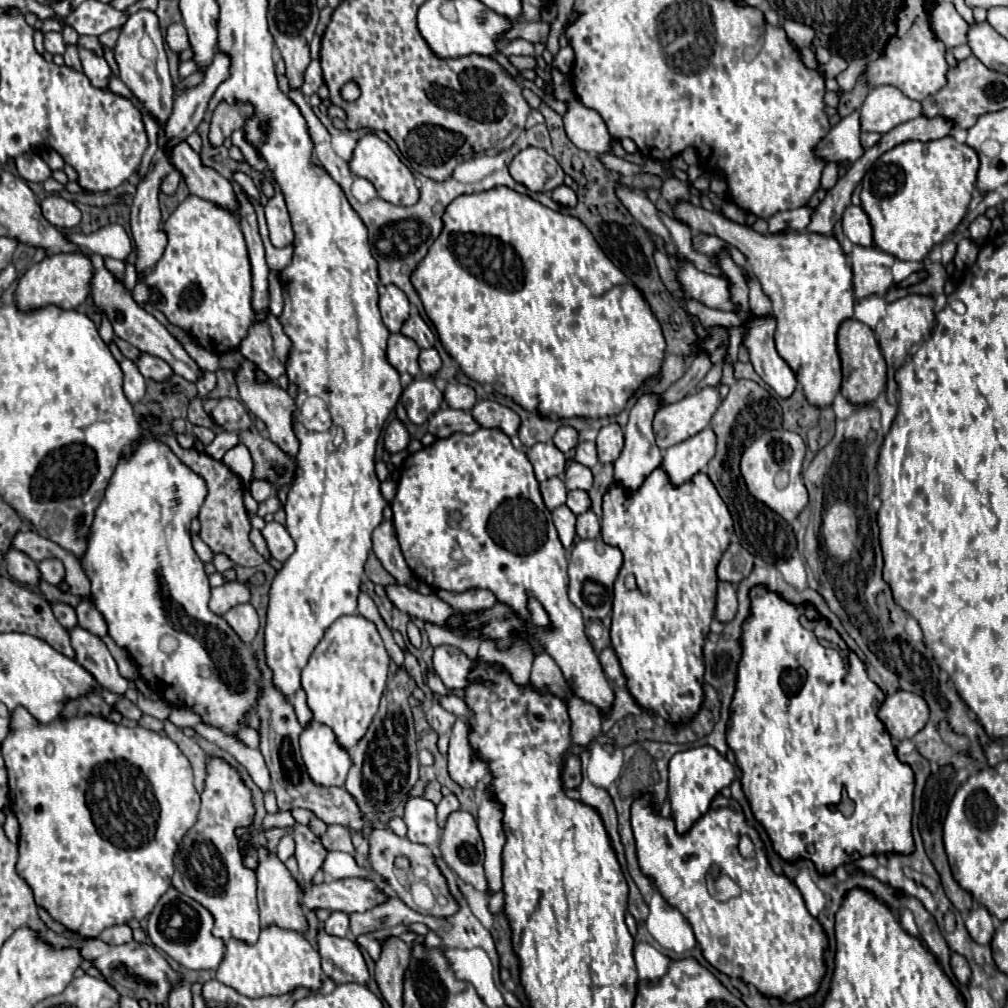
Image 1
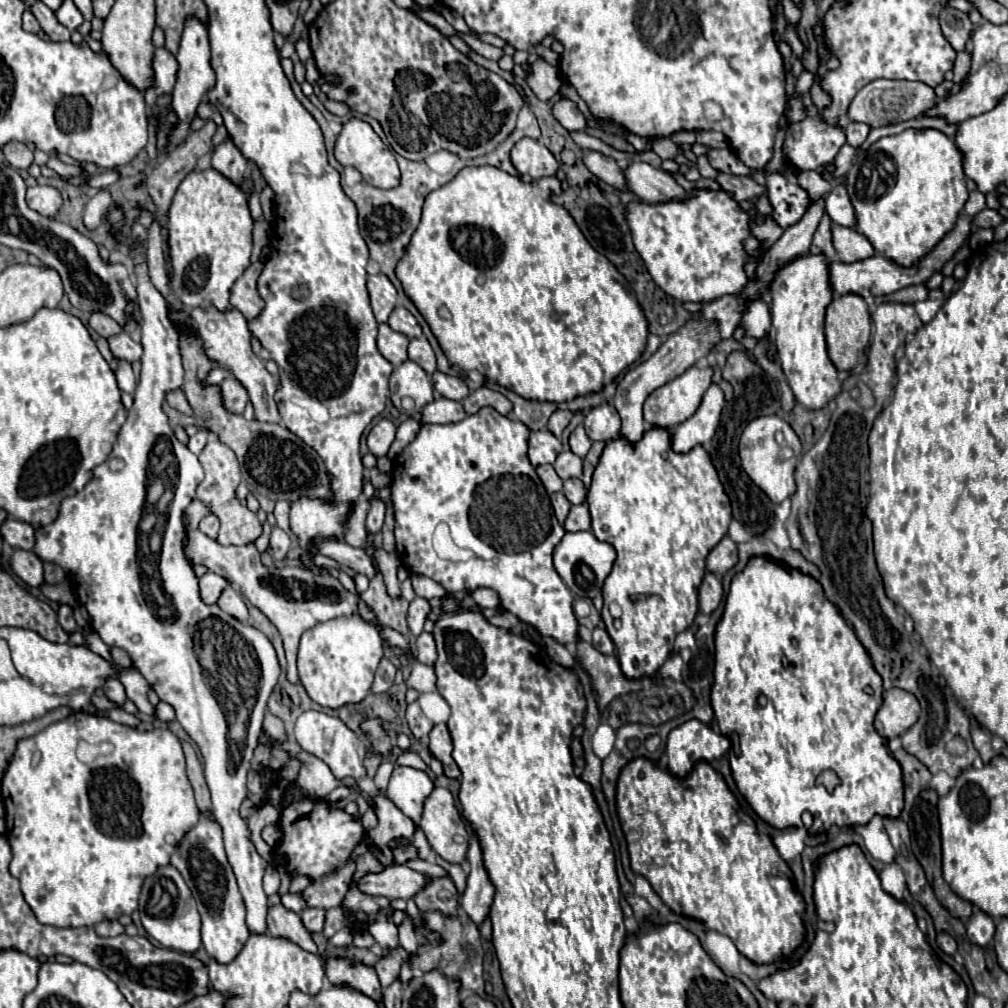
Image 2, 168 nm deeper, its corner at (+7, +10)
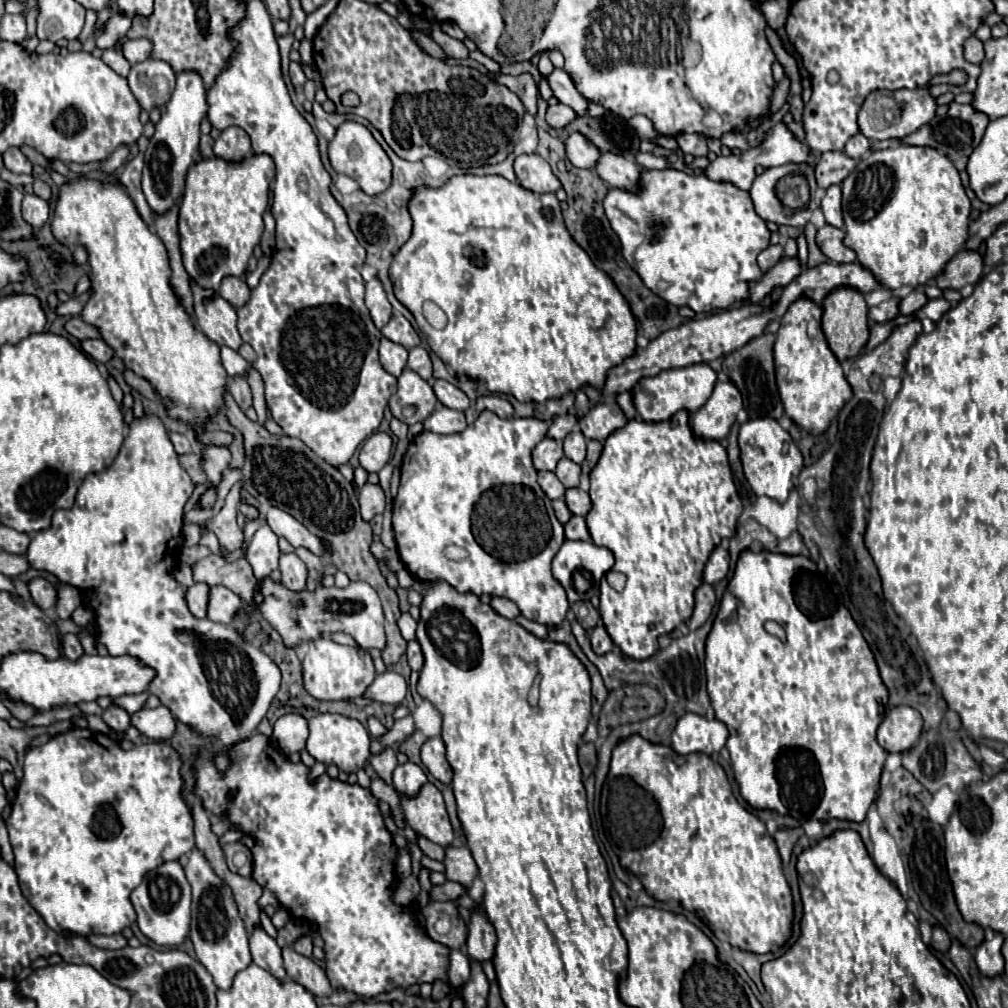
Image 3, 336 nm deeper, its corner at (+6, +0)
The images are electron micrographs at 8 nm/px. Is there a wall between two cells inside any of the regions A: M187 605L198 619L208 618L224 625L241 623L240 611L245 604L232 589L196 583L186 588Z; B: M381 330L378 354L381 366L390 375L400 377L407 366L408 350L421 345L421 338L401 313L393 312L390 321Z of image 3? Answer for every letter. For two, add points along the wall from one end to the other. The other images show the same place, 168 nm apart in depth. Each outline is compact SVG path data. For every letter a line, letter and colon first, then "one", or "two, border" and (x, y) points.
A: two, border (210, 587), (208, 602), (206, 617)
B: two, border (382, 336), (386, 336), (394, 342), (401, 344), (407, 350)

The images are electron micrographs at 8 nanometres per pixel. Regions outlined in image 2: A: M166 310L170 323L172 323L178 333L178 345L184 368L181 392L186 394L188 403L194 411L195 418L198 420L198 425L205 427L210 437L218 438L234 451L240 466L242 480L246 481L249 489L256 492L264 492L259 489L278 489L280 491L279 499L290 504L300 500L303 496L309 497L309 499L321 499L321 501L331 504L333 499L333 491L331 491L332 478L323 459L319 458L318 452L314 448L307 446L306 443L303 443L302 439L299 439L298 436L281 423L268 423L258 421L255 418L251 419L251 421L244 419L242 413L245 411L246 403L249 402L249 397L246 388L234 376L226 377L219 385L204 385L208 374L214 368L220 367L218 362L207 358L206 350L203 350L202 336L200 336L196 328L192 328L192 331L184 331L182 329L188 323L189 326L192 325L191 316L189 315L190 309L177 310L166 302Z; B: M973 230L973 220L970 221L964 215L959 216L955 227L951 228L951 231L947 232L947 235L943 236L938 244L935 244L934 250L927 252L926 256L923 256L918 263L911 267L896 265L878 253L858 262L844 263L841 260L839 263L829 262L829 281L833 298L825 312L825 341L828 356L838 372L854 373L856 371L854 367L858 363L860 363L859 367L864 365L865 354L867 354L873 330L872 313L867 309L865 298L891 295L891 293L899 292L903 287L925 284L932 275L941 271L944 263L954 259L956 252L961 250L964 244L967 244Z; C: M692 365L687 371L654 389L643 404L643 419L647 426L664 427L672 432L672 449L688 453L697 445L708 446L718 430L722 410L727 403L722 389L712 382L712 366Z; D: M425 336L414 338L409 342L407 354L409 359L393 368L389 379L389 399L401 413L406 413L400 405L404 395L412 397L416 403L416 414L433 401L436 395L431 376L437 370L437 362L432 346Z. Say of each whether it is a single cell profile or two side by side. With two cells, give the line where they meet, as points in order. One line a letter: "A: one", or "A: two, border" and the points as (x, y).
A: two, border (219, 385), (222, 404), (228, 410), (241, 414)
B: two, border (833, 296), (856, 293), (864, 298)
C: two, border (712, 382), (703, 393), (697, 409), (672, 430)
D: two, border (409, 359), (414, 360), (430, 376)

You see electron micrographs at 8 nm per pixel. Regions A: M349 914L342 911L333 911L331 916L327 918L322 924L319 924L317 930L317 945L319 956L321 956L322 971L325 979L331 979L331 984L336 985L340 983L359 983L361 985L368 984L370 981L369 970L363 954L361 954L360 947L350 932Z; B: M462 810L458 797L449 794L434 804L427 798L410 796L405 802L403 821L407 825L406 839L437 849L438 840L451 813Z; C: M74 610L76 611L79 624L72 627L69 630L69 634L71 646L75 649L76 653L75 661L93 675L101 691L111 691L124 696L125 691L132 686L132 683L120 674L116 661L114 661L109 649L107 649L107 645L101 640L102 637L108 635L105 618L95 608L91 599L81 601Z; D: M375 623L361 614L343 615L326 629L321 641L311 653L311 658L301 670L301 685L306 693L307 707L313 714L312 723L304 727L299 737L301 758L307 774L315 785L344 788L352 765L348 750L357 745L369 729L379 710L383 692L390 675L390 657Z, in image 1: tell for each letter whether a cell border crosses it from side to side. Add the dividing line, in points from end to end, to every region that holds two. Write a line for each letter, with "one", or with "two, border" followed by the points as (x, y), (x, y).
A: two, border (322, 923), (324, 930), (328, 934), (350, 937)
B: two, border (436, 804), (435, 819), (442, 829)
C: two, border (79, 623), (85, 629), (101, 638)
D: two, border (313, 721), (326, 725), (332, 731), (336, 741), (347, 750)

